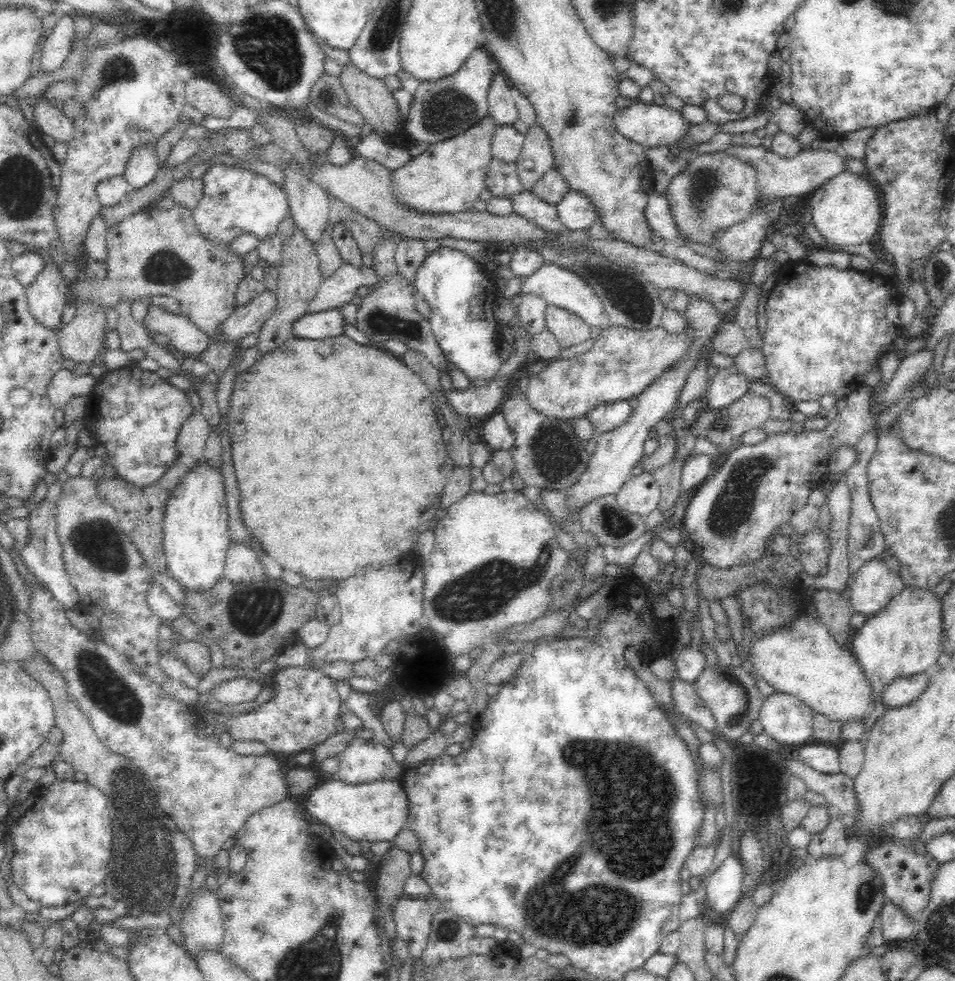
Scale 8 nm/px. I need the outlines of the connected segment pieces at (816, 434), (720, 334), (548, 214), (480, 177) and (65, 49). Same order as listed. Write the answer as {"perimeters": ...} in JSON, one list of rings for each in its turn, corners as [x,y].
{"perimeters":[[[[863,384],[857,389],[845,398],[846,408],[822,430],[770,433],[759,443],[740,444],[727,453],[724,464],[713,470],[688,501],[683,516],[689,545],[702,550],[701,563],[725,569],[770,554],[770,543],[780,533],[780,526],[788,524],[792,513],[807,503],[810,491],[816,487],[810,480],[804,480],[804,462],[825,466],[835,448],[842,445],[855,448],[860,437],[874,426],[870,415],[871,387]]],[[[726,319],[709,342],[710,350],[730,357],[736,357],[742,350],[750,350],[750,343],[742,326],[733,319]]],[[[522,191],[520,194],[511,196],[512,212],[534,221],[542,229],[558,233],[567,232],[566,225],[558,217],[558,209],[555,204],[548,204],[541,198],[538,198],[531,191]]],[[[490,116],[468,128],[467,132],[442,142],[424,146],[424,152],[391,171],[391,187],[398,202],[421,214],[452,214],[470,210],[480,192],[487,188],[485,170],[491,153],[492,136],[498,125]]],[[[63,14],[42,44],[40,58],[42,73],[52,72],[60,68],[60,65],[66,60],[75,34],[73,14]]]]}

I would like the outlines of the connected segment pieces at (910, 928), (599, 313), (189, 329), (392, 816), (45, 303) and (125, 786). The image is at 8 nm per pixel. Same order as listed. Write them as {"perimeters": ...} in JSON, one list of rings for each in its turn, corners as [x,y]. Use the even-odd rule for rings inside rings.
{"perimeters":[[[[889,899],[884,900],[884,906],[881,910],[881,931],[885,940],[886,945],[897,944],[899,940],[906,940],[915,935],[915,927],[909,916]]],[[[544,263],[540,268],[537,268],[530,276],[526,276],[526,280],[522,282],[522,293],[534,293],[544,298],[546,303],[566,309],[572,314],[578,315],[592,331],[606,330],[611,324],[608,313],[603,308],[600,297],[596,296],[594,289],[590,283],[586,283],[580,278],[576,272],[560,267],[554,263]]],[[[150,307],[142,326],[165,334],[176,351],[186,357],[199,357],[211,344],[209,336],[199,330],[187,316],[166,312],[162,307]]],[[[329,778],[312,788],[307,796],[304,804],[307,814],[332,827],[332,832],[346,834],[357,842],[394,842],[408,821],[410,801],[400,779],[346,784],[337,778]]],[[[45,263],[36,280],[25,289],[32,316],[57,336],[64,325],[60,320],[69,296],[69,286],[58,268],[52,269]]],[[[36,650],[35,655],[31,659],[24,661],[21,667],[24,669],[24,672],[28,673],[34,680],[46,687],[46,691],[48,691],[48,695],[50,695],[50,699],[52,699],[55,726],[62,731],[63,736],[63,740],[59,745],[59,758],[57,759],[68,762],[68,764],[78,772],[86,773],[86,780],[108,797],[112,835],[114,838],[112,856],[107,867],[108,875],[104,881],[106,885],[106,895],[115,899],[118,906],[125,911],[138,907],[143,912],[148,911],[153,914],[161,912],[160,915],[166,917],[166,908],[169,908],[169,904],[172,903],[174,889],[176,888],[176,865],[174,861],[174,851],[172,851],[168,842],[168,830],[164,824],[167,816],[157,802],[155,790],[146,780],[142,770],[140,770],[132,760],[126,758],[126,756],[119,756],[110,752],[108,747],[100,742],[93,726],[90,724],[88,716],[86,716],[70,698],[66,681],[64,677],[62,677],[62,673],[56,668],[56,665],[50,664],[48,659],[45,659],[44,656],[40,655],[38,650]]]]}

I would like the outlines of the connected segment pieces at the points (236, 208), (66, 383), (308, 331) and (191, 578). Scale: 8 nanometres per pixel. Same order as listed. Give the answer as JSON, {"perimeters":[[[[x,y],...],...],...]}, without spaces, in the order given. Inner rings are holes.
{"perimeters":[[[[212,165],[202,176],[202,184],[202,198],[192,212],[194,223],[206,239],[218,245],[230,244],[244,232],[255,234],[258,240],[270,238],[280,222],[290,217],[286,195],[281,187],[242,165]]],[[[63,368],[56,372],[48,384],[48,399],[55,409],[63,411],[66,404],[74,396],[88,396],[96,386],[98,380],[90,374],[76,376],[70,370]]],[[[328,309],[314,314],[303,314],[294,321],[292,335],[294,338],[307,340],[324,340],[344,335],[346,319],[340,309]]],[[[200,459],[180,478],[167,498],[163,518],[163,545],[168,575],[183,589],[202,592],[212,588],[222,576],[231,543],[228,506],[221,468]]]]}

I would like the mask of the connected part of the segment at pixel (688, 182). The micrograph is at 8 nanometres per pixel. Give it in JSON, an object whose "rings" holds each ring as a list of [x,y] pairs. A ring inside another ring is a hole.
{"rings":[[[725,151],[698,154],[693,160],[690,160],[690,164],[684,172],[680,172],[678,176],[671,179],[667,190],[664,192],[677,230],[685,240],[701,242],[711,246],[711,238],[714,233],[723,231],[733,224],[738,224],[750,216],[753,206],[758,200],[755,196],[755,178],[756,171],[752,165],[726,154]]]}

